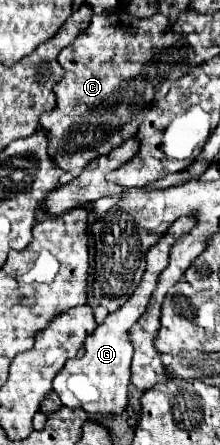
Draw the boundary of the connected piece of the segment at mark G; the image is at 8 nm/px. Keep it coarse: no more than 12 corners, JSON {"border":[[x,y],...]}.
{"border":[[181,216],[145,256],[127,298],[53,380],[63,406],[121,414],[131,326],[145,312],[171,246],[197,224]]}

